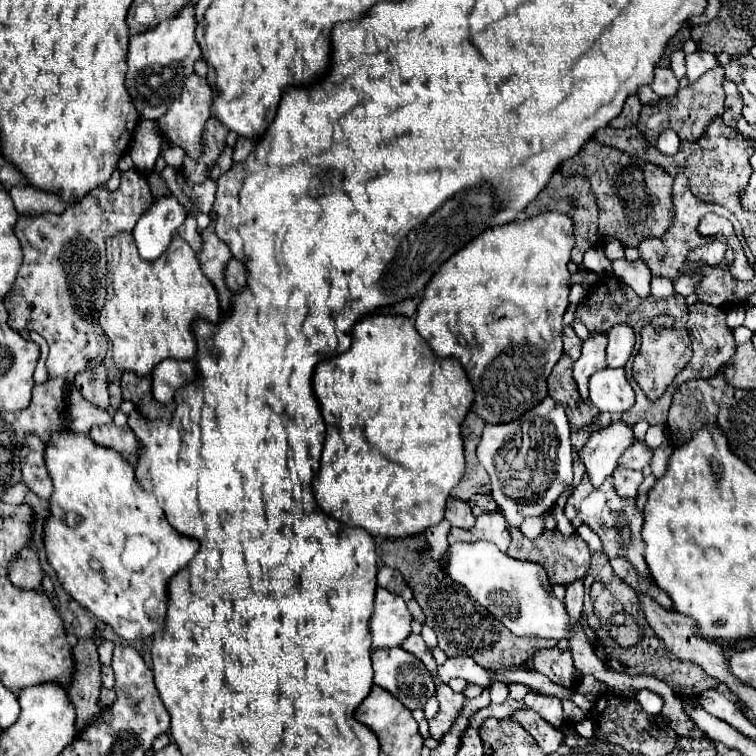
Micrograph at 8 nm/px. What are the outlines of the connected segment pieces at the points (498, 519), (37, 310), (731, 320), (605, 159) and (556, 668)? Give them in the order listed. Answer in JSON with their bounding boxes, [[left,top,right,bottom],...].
[[449,510,511,552],[5,170,153,382],[727,308,745,328],[577,140,673,248],[533,648,575,686]]

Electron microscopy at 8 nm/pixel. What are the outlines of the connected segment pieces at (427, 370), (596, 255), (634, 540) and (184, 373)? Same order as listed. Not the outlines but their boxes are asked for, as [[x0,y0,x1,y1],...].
[[313,314,475,538],[577,248,613,276],[565,476,651,580],[151,360,197,404]]

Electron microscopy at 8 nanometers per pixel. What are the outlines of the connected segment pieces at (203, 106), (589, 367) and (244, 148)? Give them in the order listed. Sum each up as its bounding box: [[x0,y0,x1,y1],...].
[[157,74,215,160],[573,332,607,398],[233,138,255,162]]

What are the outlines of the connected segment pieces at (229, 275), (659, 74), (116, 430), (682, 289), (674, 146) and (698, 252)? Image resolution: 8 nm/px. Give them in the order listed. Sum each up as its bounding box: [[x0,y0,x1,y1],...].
[[225,258,247,292],[651,68,679,98],[89,424,139,454],[673,274,699,296],[657,128,681,156],[687,242,727,268]]

